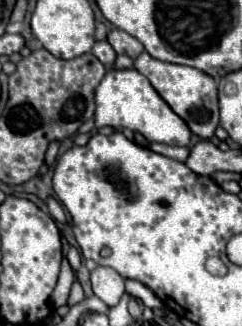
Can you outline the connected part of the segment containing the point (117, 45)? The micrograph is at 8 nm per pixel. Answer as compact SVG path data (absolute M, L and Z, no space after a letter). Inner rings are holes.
M121 29L109 31L107 41L115 49L117 55L129 55L131 59L137 59L137 55L143 51L143 45L135 37L131 37L129 33L125 33Z

